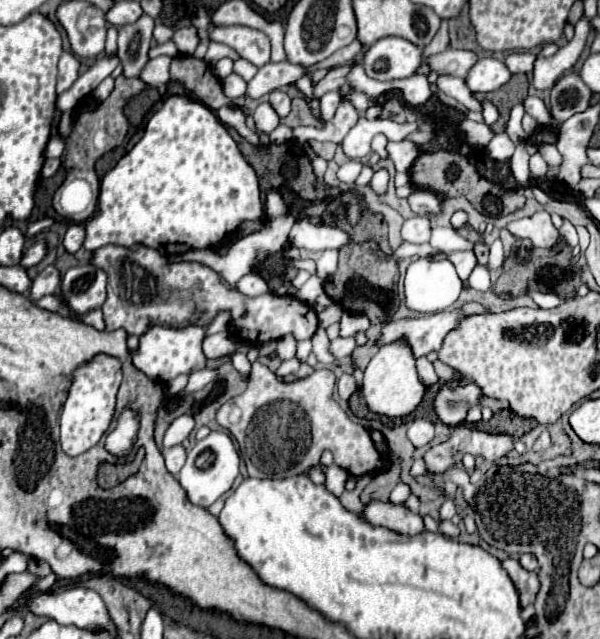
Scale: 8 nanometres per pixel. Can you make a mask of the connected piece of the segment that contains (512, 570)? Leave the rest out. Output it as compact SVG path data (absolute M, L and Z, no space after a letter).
M506 559L502 565L504 565L504 569L508 571L508 575L512 577L512 581L516 583L516 587L518 587L518 591L520 591L522 607L532 605L534 599L536 599L536 595L538 595L538 589L540 589L538 573L526 571L516 559Z

